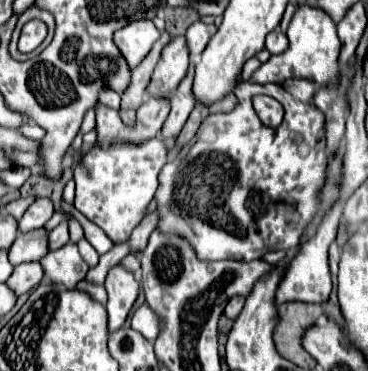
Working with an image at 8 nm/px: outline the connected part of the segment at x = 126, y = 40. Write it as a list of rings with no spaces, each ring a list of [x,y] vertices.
[[[135,20],[119,28],[113,40],[129,62],[129,68],[135,68],[149,54],[151,46],[155,44],[155,40],[159,40],[159,36],[161,34],[151,20]]]

